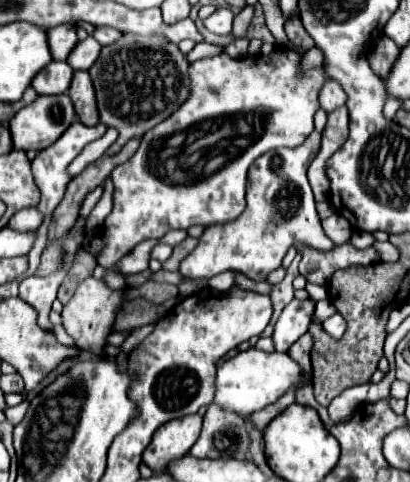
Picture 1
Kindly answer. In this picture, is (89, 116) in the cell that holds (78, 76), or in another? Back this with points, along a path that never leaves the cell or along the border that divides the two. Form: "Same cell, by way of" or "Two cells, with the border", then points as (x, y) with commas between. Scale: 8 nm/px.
Same cell, by way of (85, 96)

